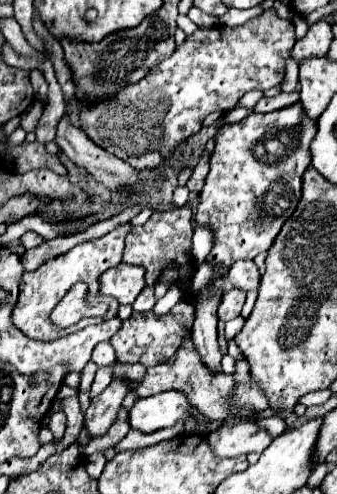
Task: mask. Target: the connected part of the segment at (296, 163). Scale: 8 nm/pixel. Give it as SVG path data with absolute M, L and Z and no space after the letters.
M299 101L265 115L251 113L239 123L217 129L211 169L195 215L197 223L207 223L215 231L215 247L207 263L231 267L239 259L253 259L269 251L275 235L279 235L283 223L299 203L301 177L305 167L311 165L309 145L315 131L317 121L303 115Z

